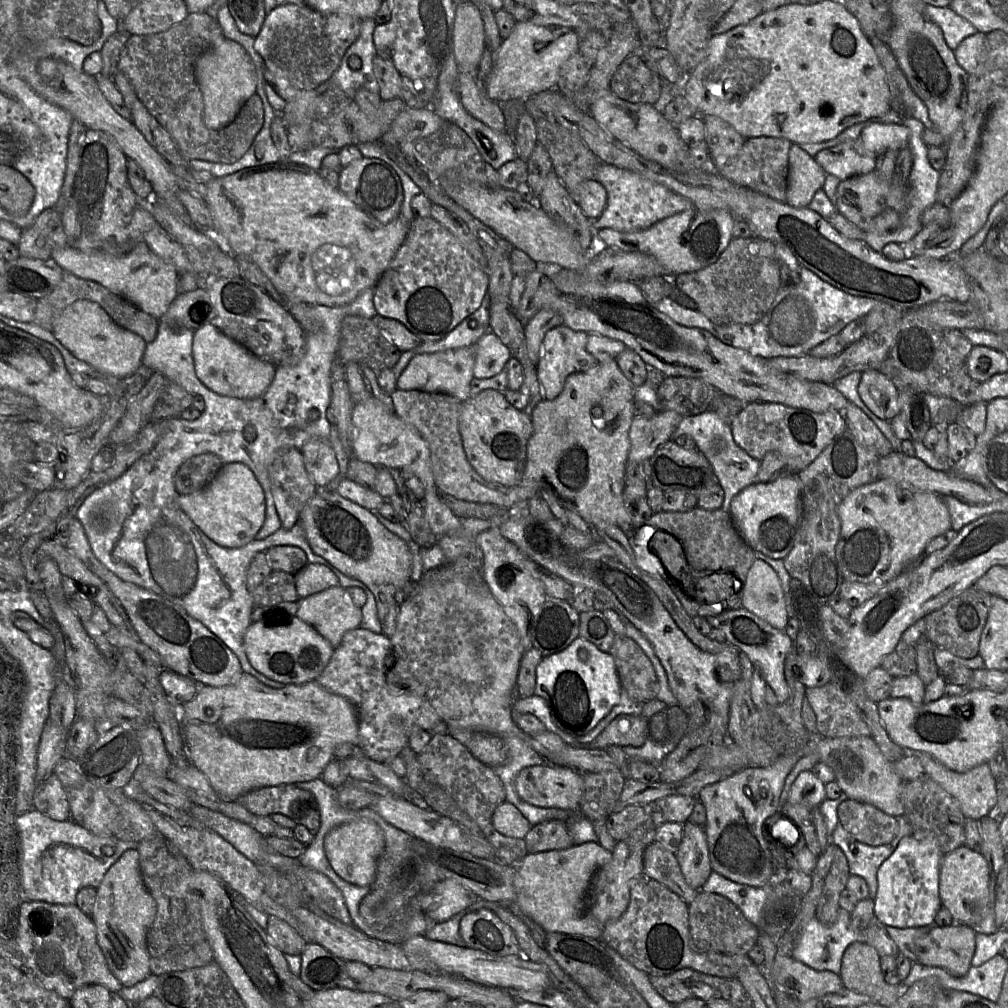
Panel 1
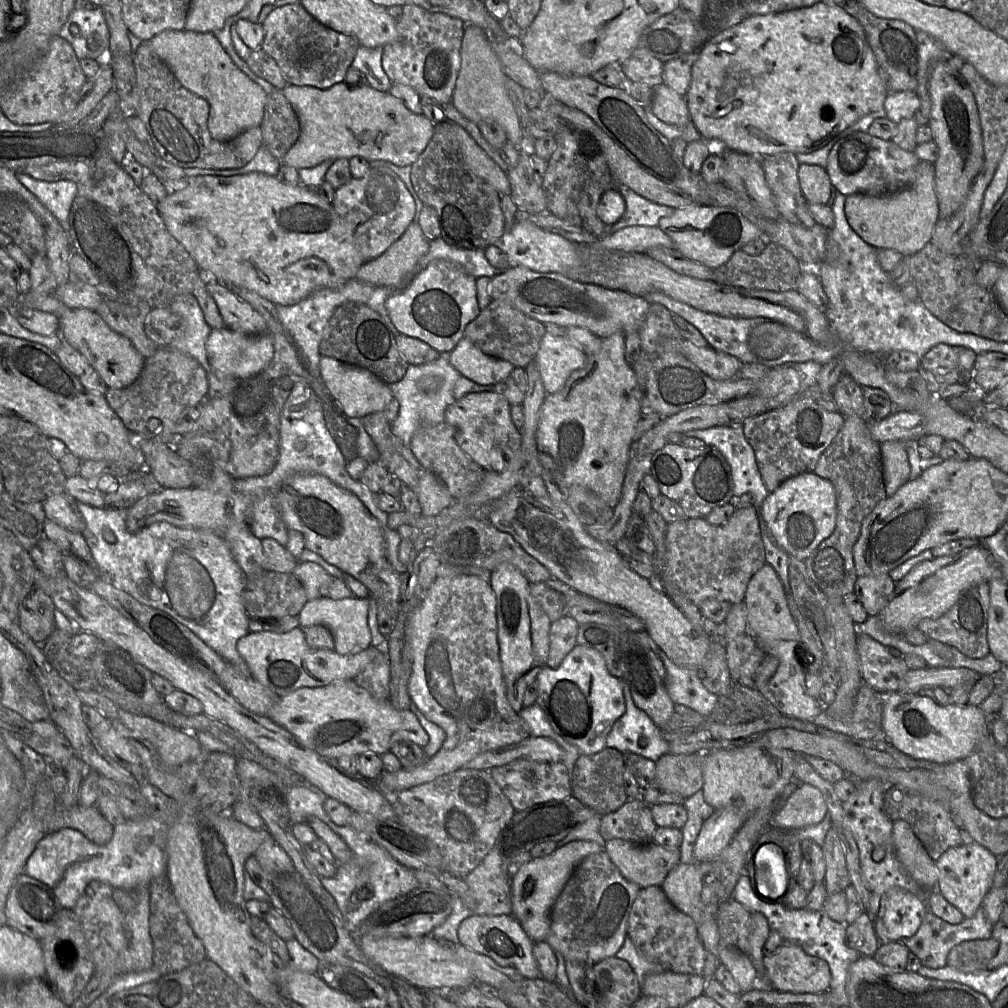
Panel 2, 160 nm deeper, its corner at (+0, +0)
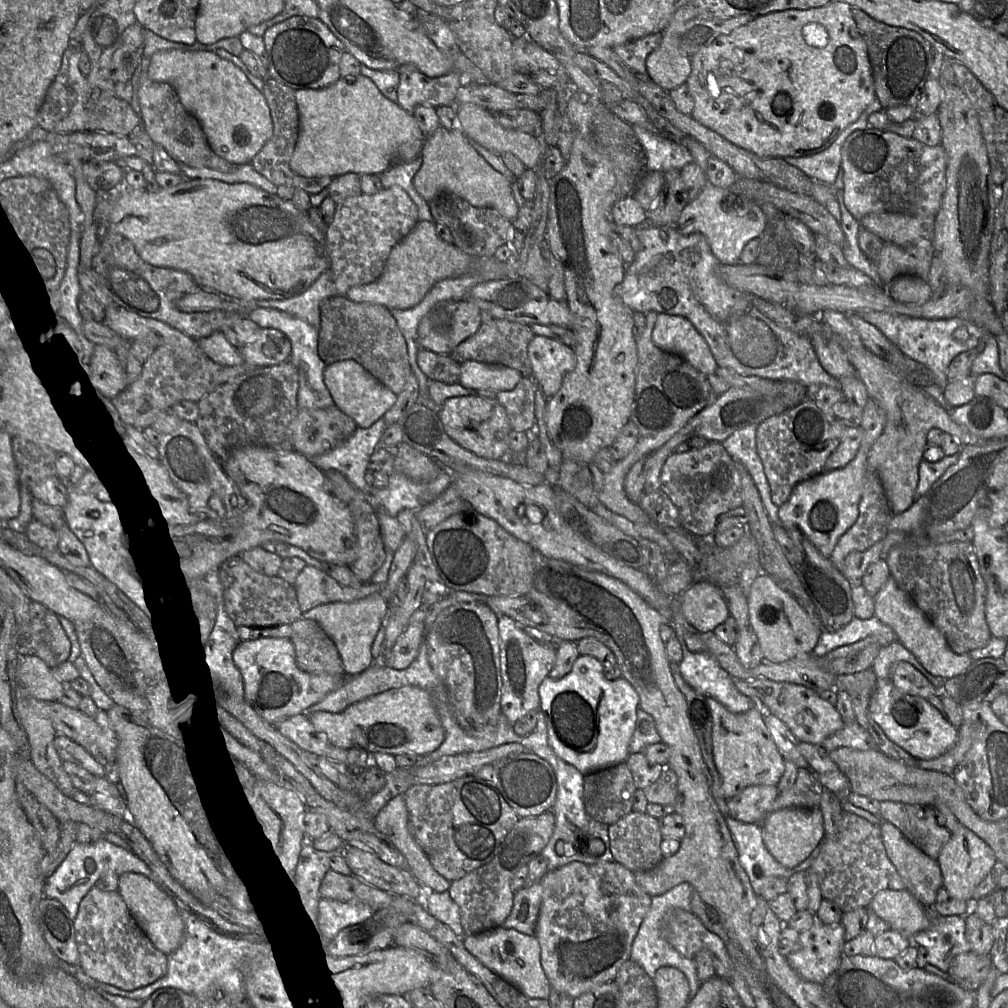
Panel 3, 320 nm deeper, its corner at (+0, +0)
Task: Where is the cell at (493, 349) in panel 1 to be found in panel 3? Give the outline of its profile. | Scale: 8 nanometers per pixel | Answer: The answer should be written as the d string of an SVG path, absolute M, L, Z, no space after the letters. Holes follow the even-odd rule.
M468 360L460 364L460 384L465 388L508 391L515 388L522 374L513 368Z

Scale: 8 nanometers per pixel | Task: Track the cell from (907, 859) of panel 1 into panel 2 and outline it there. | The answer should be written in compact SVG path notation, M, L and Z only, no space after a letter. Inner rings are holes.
M901 888L887 890L881 897L880 910L874 920L880 942L911 937L928 912L928 903L918 895Z

